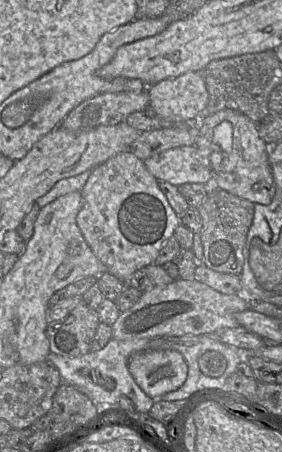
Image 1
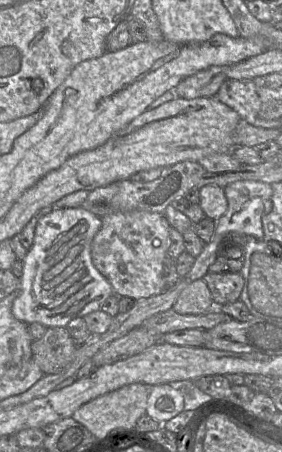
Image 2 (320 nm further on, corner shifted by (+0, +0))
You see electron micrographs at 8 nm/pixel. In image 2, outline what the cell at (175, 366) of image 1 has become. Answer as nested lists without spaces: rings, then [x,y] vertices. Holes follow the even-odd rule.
[[[159,384],[149,389],[146,414],[165,423],[184,410],[184,397],[178,386]]]

